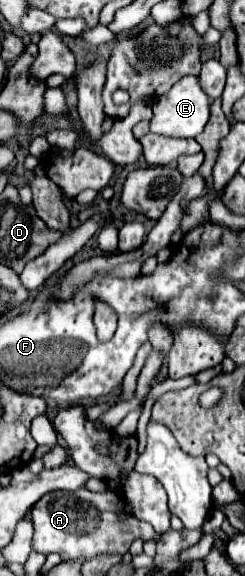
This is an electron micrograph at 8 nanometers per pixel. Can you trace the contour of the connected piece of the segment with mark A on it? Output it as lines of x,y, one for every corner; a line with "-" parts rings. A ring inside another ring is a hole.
88,489
78,491
52,491
44,495
32,507
32,523
34,523
34,539
32,547
38,553
60,553
66,559
92,559
100,553
126,553
136,537
142,541
154,539
158,541
158,533
144,523
134,519
124,511
124,503
114,491
92,493

